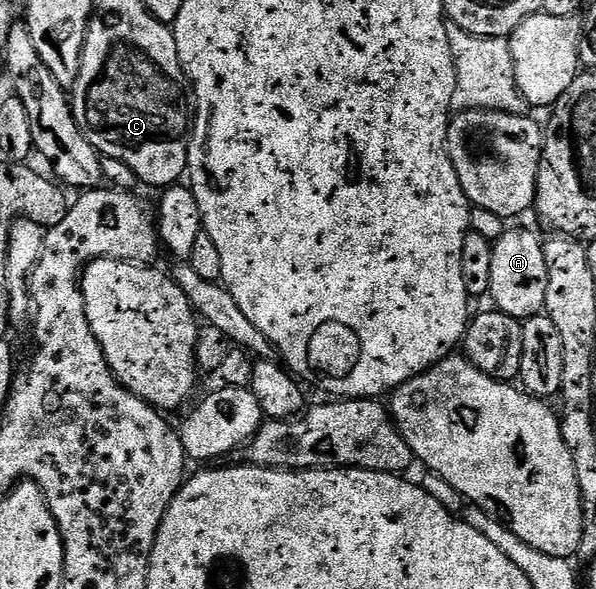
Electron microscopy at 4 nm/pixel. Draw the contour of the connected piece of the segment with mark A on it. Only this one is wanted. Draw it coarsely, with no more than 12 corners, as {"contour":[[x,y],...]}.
{"contour":[[506,229],[493,243],[492,305],[524,320],[544,311],[542,239]]}

